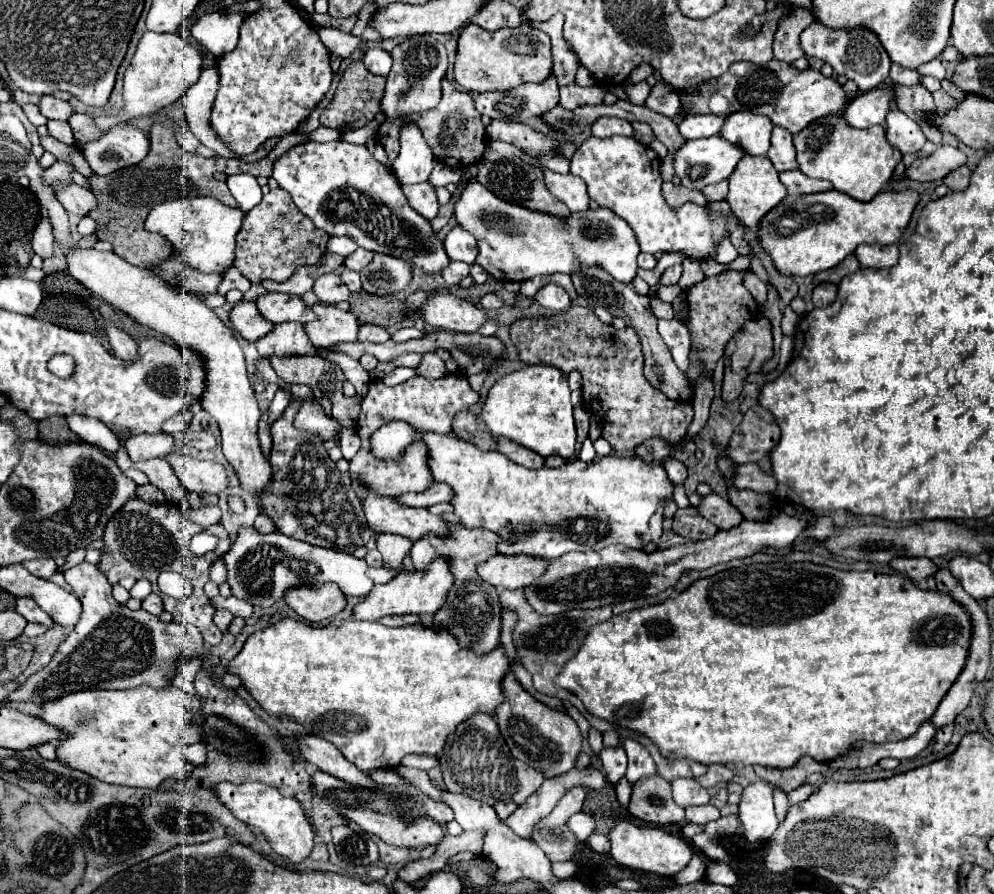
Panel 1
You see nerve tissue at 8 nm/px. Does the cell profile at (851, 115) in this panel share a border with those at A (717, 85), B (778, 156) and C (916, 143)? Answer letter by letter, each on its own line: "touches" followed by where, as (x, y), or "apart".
A: touches (848, 104)
B: apart
C: touches (887, 113)

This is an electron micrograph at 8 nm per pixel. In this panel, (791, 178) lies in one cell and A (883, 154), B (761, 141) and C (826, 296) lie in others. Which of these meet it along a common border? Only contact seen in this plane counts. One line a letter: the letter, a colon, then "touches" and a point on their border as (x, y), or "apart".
A: touches (816, 178)
B: apart
C: apart

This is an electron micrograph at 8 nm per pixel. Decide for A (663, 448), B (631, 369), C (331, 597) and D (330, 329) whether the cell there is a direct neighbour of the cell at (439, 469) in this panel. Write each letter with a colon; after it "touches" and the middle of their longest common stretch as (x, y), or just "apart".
A: touches (646, 460)
B: touches (622, 454)
C: apart
D: apart

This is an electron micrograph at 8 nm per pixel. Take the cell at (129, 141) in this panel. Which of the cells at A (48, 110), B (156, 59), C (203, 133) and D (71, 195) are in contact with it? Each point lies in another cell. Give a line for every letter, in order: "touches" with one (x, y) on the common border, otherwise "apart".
A: apart
B: touches (118, 122)
C: apart
D: apart

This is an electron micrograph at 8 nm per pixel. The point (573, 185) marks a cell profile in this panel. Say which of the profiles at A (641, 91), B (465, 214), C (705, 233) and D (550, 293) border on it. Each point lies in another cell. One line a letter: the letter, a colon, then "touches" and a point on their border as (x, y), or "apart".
A: apart
B: touches (579, 211)
C: touches (583, 182)
D: apart

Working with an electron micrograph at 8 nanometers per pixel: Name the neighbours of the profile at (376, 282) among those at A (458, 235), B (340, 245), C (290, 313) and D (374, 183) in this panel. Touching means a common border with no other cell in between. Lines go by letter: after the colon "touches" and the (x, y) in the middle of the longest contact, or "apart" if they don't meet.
A: apart
B: apart
C: apart
D: touches (396, 257)

